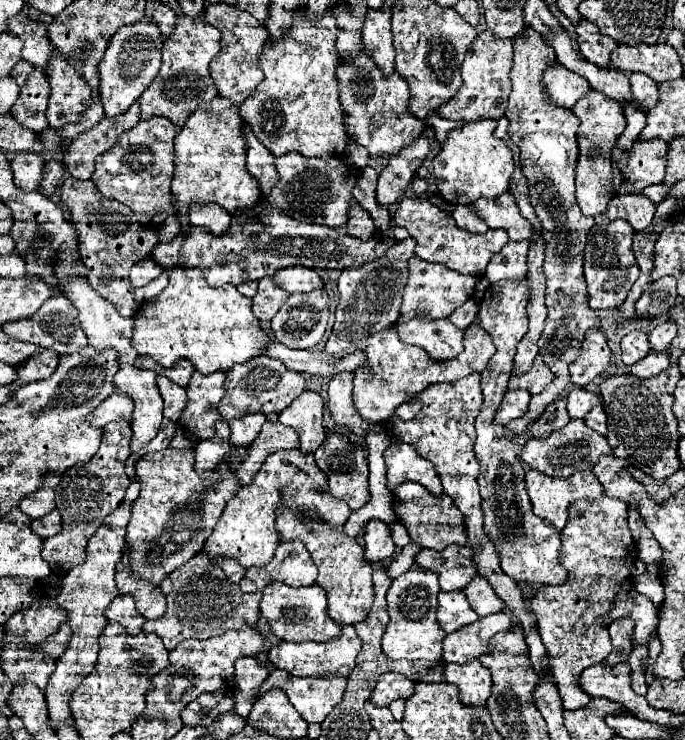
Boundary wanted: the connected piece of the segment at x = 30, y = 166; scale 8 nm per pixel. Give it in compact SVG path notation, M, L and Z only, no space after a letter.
M19 152L11 160L11 170L17 186L25 190L39 190L45 160L33 152Z

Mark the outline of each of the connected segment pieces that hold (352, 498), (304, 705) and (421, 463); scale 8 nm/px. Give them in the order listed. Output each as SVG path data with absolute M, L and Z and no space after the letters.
M331 432L325 442L317 448L315 452L315 462L321 470L325 470L327 478L329 478L329 494L333 498L339 498L343 502L347 502L347 506L351 510L359 510L369 498L369 484L367 484L367 448L365 446L355 446L355 442L351 442L349 438Z
M275 668L261 684L257 698L263 696L263 692L281 688L289 696L293 708L307 722L323 722L325 716L341 702L345 692L345 682L347 678L343 676L297 678L287 674L285 670Z
M391 436L391 444L383 452L385 466L387 466L387 488L395 490L395 486L401 486L401 482L419 482L431 494L441 494L441 482L435 474L435 468L431 462L421 458L417 450L411 444L405 444Z

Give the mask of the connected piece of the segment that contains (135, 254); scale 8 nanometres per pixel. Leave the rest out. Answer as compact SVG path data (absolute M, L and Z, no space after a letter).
M67 178L61 186L61 200L67 204L79 234L79 254L89 270L89 286L95 288L105 300L113 302L121 316L133 316L135 302L133 288L129 284L129 270L135 262L151 254L153 246L157 244L157 234L147 226L141 226L127 206L103 198L91 180Z

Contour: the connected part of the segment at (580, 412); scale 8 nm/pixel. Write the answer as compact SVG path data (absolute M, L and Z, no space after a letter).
M573 388L567 396L567 410L571 418L585 418L585 414L601 402L599 394L589 392L585 388Z

